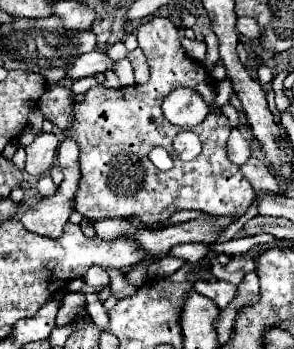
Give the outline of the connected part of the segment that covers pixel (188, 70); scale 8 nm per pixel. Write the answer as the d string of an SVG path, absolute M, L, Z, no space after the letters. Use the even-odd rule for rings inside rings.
M154 17L138 27L138 41L148 57L150 79L144 85L130 85L120 89L106 89L94 85L84 93L82 101L72 105L72 127L64 131L80 147L80 187L74 199L74 209L90 223L100 219L140 219L146 227L168 221L174 213L184 209L196 209L216 217L242 217L254 203L256 193L252 185L240 175L226 155L226 139L230 135L228 119L216 111L192 127L200 141L202 153L192 161L182 161L172 153L172 139L180 133L180 127L172 125L162 113L162 99L176 87L190 87L202 95L210 105L214 101L214 85L208 71L186 57L180 47L178 29L166 17ZM154 147L170 151L174 167L160 171L148 159Z

